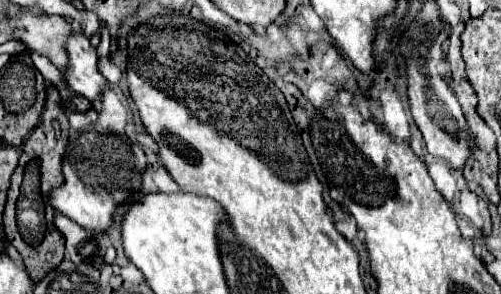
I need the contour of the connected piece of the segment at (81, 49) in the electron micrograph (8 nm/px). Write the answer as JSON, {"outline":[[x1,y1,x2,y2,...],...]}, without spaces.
{"outline":[[77,26,65,42,67,52,67,70,61,72,65,86,79,96,85,96,91,102,101,98,101,92,107,88,105,78,97,72,97,54,95,48,89,48,89,40,83,34,83,28]]}

